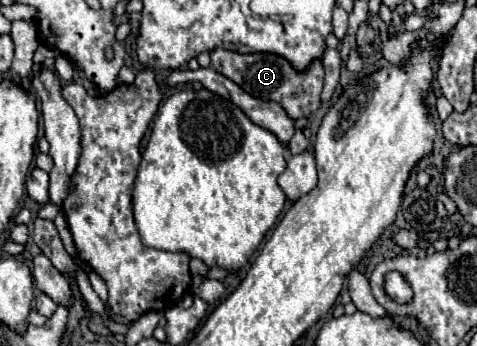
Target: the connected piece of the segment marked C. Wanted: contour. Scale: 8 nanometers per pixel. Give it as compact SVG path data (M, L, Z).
M216 48L212 50L212 68L224 74L226 78L230 78L232 82L236 82L238 86L242 86L248 94L262 100L278 102L294 120L302 116L310 116L320 106L320 90L324 78L324 68L320 60L314 60L304 72L298 72L286 58L278 54L266 54L266 52L240 54L240 52Z

